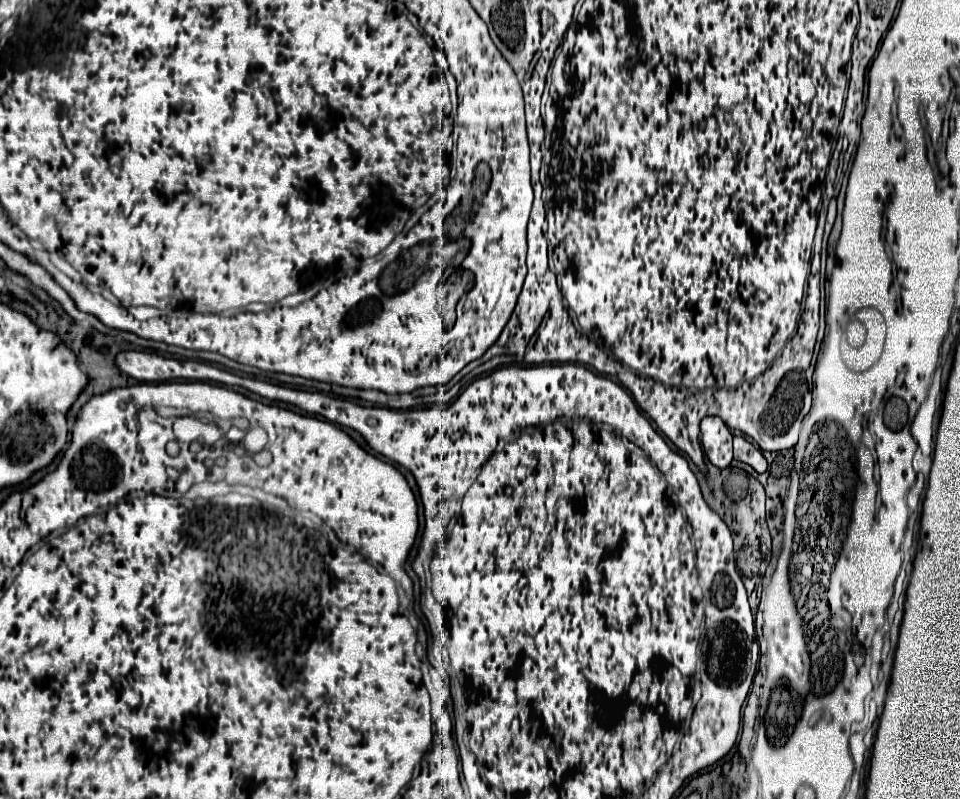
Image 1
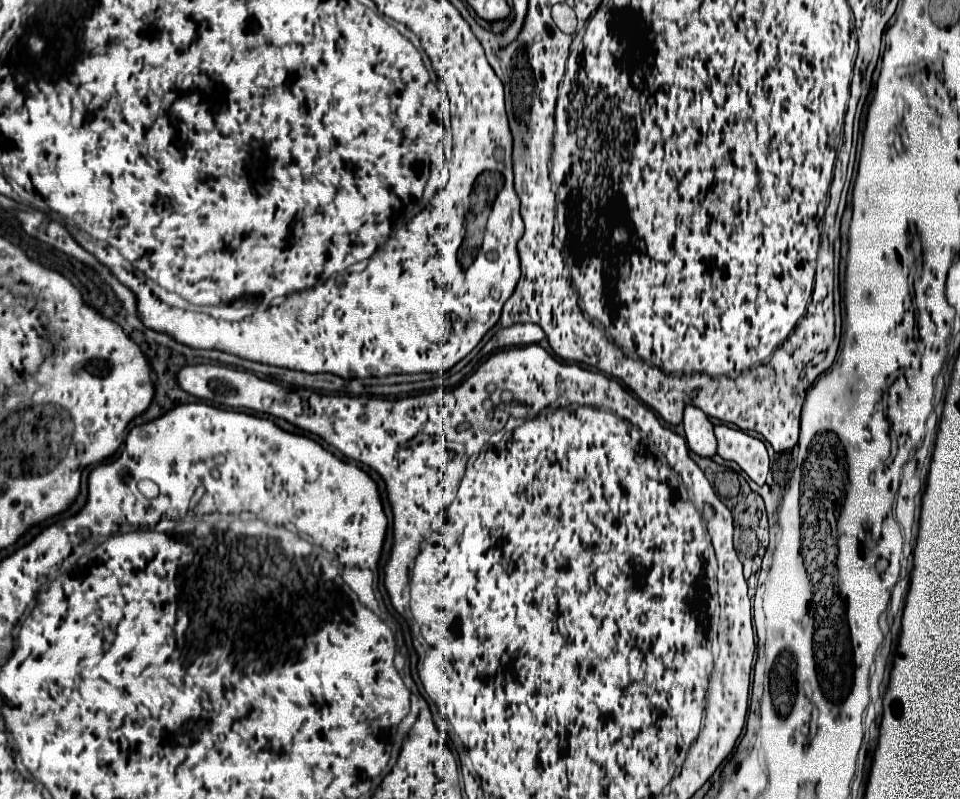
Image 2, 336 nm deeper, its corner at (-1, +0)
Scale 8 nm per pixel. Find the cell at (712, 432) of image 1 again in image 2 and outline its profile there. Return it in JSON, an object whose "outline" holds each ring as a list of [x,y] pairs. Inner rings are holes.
{"outline":[[[686,405],[684,409],[684,433],[686,433],[686,441],[688,447],[702,455],[702,457],[712,457],[716,455],[716,437],[714,437],[714,429],[710,419],[704,415],[704,411],[696,409],[694,405]]]}

